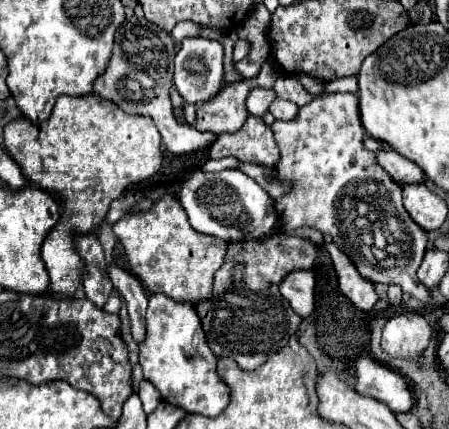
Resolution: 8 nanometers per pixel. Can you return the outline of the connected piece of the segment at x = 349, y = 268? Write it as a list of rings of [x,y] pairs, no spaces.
[[[325,243],[325,249],[329,251],[329,255],[333,259],[333,267],[335,267],[335,273],[339,279],[341,293],[349,301],[357,301],[357,309],[371,311],[379,299],[373,289],[373,283],[359,275],[353,261],[335,243]]]

